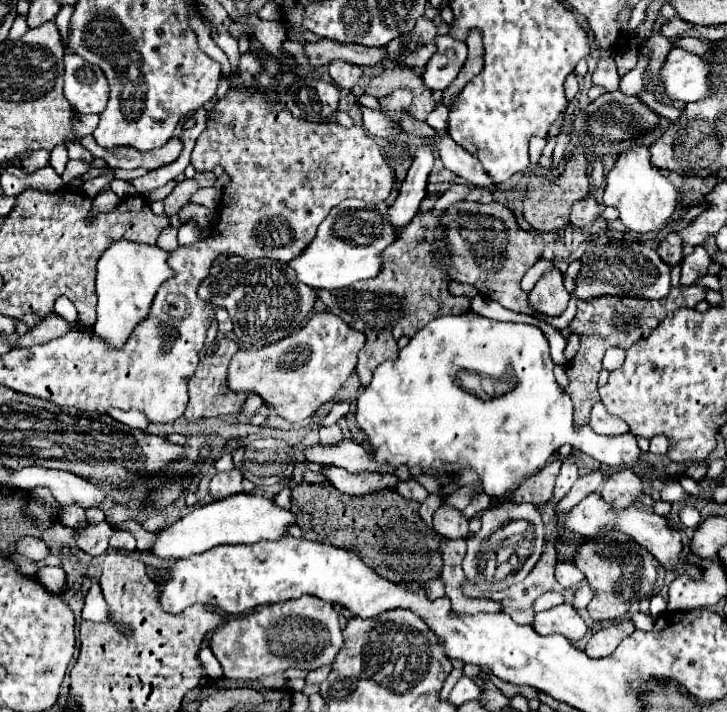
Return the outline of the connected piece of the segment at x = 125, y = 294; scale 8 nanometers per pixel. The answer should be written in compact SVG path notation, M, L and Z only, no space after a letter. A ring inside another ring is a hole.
M116 241L98 261L96 293L98 293L98 321L92 329L108 347L122 347L130 339L134 327L150 315L152 299L158 287L174 275L168 267L168 253L158 245L142 245L134 241Z

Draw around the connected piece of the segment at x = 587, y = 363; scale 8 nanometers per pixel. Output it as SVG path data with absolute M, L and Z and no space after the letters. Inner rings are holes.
M692 285L692 287L672 287L670 295L666 299L658 301L648 301L648 299L634 299L634 297L610 297L602 295L602 299L590 299L590 301L578 301L578 311L574 321L574 333L580 333L580 349L576 357L566 365L566 375L570 379L570 385L566 389L566 395L570 395L574 403L574 423L576 427L588 425L590 419L590 409L594 403L600 401L598 397L598 373L602 369L602 357L608 347L620 347L620 349L630 349L638 339L646 339L658 327L658 323L672 311L680 307L694 307L698 301L706 299L708 289L702 285ZM586 327L586 329L584 329Z

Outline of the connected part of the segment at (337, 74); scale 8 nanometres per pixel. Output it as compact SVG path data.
M334 61L330 63L330 77L334 79L334 83L342 89L352 89L358 79L362 77L362 67L358 65L350 65L344 61Z

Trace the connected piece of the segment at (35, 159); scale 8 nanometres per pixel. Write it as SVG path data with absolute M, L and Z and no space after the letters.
M34 151L30 157L26 157L22 161L22 169L26 169L28 173L32 173L34 169L40 169L40 167L46 167L50 161L50 153L48 151Z

